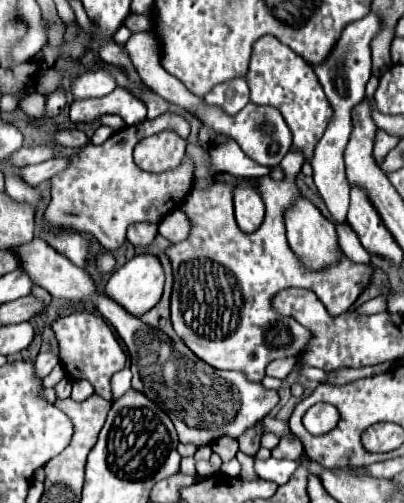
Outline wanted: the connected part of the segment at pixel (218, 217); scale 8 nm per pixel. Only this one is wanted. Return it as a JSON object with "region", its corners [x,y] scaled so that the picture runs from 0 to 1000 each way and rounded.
{"region":[[[720,296],[696,320],[696,336],[705,340],[696,360],[671,352],[641,356],[641,380],[661,419],[646,451],[626,463],[601,463],[587,451],[567,368],[527,364],[512,380],[478,372],[448,408],[478,439],[473,467],[423,487],[413,499],[433,551],[423,586],[423,638],[433,662],[522,730],[601,738],[621,757],[646,757],[671,718],[740,710],[770,674],[770,662],[750,646],[671,614],[666,598],[691,575],[760,571],[809,610],[819,630],[834,630],[879,602],[918,551],[913,527],[879,527],[864,515],[804,539],[765,543],[715,495],[700,423],[740,396],[730,356],[745,344],[745,328],[750,308]]]}

